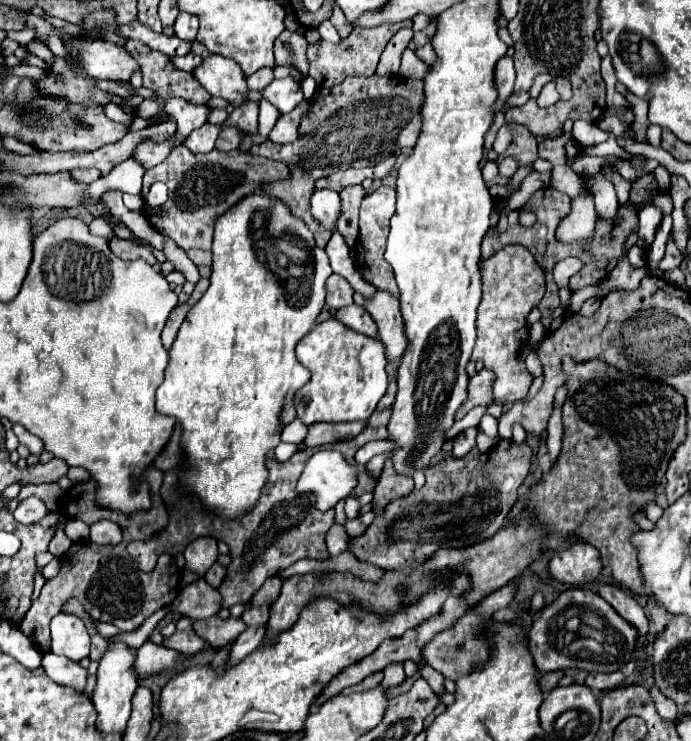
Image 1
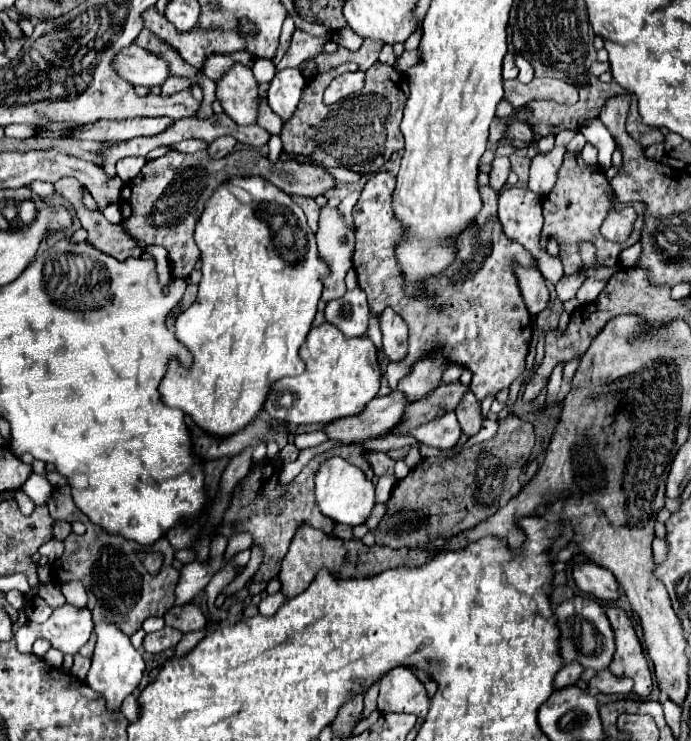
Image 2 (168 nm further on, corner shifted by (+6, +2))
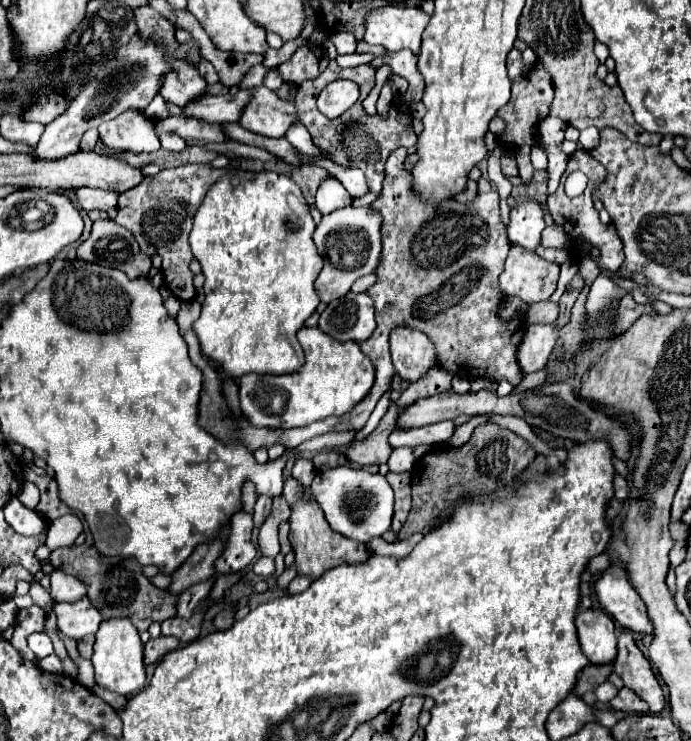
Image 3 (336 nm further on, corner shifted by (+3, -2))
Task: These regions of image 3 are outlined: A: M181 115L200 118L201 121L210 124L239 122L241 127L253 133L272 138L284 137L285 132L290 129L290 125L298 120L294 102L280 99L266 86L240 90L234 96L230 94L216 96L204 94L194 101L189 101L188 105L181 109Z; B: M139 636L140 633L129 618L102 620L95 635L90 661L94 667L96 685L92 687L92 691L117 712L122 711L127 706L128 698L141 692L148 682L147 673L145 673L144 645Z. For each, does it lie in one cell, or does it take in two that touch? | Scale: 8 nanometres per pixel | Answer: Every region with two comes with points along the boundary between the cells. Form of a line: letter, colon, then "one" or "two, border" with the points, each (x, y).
A: two, border (249, 90), (249, 100), (242, 108), (238, 121)
B: two, border (96, 683), (98, 686), (122, 694), (127, 698)

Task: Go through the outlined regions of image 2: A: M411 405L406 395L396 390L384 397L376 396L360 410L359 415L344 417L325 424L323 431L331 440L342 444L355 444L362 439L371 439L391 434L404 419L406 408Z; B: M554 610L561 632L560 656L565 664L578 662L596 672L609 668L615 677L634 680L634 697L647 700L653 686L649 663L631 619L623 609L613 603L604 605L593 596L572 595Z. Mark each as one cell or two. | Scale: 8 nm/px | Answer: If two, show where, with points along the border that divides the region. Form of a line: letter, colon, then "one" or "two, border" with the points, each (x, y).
A: one
B: two, border (605, 605), (604, 611), (613, 632), (615, 646), (609, 667)

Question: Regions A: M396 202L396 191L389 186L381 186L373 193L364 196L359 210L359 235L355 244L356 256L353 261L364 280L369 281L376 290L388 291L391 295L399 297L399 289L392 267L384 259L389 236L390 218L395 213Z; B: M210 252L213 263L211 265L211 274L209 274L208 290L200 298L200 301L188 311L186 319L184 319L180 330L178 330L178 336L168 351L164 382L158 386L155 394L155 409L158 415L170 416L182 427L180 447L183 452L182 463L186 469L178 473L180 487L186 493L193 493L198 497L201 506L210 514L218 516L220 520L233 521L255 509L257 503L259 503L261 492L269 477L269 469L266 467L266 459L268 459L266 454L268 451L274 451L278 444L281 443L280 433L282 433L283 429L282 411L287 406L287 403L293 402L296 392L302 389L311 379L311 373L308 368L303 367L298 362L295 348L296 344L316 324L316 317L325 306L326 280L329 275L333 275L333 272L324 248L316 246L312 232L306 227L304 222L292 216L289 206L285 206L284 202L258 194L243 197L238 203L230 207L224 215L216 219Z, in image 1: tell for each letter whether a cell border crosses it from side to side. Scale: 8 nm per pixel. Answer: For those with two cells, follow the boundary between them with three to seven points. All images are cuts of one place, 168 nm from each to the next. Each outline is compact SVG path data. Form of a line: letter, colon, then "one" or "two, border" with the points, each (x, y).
A: one
B: one

